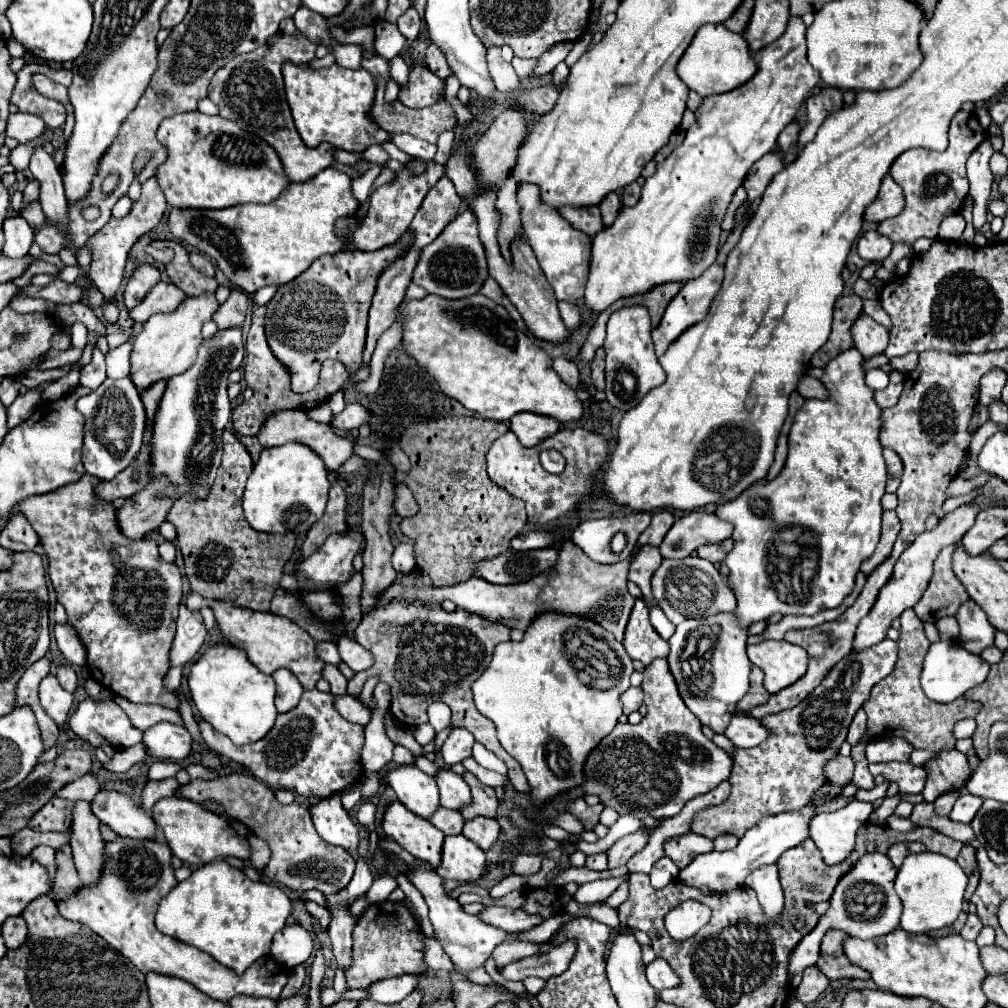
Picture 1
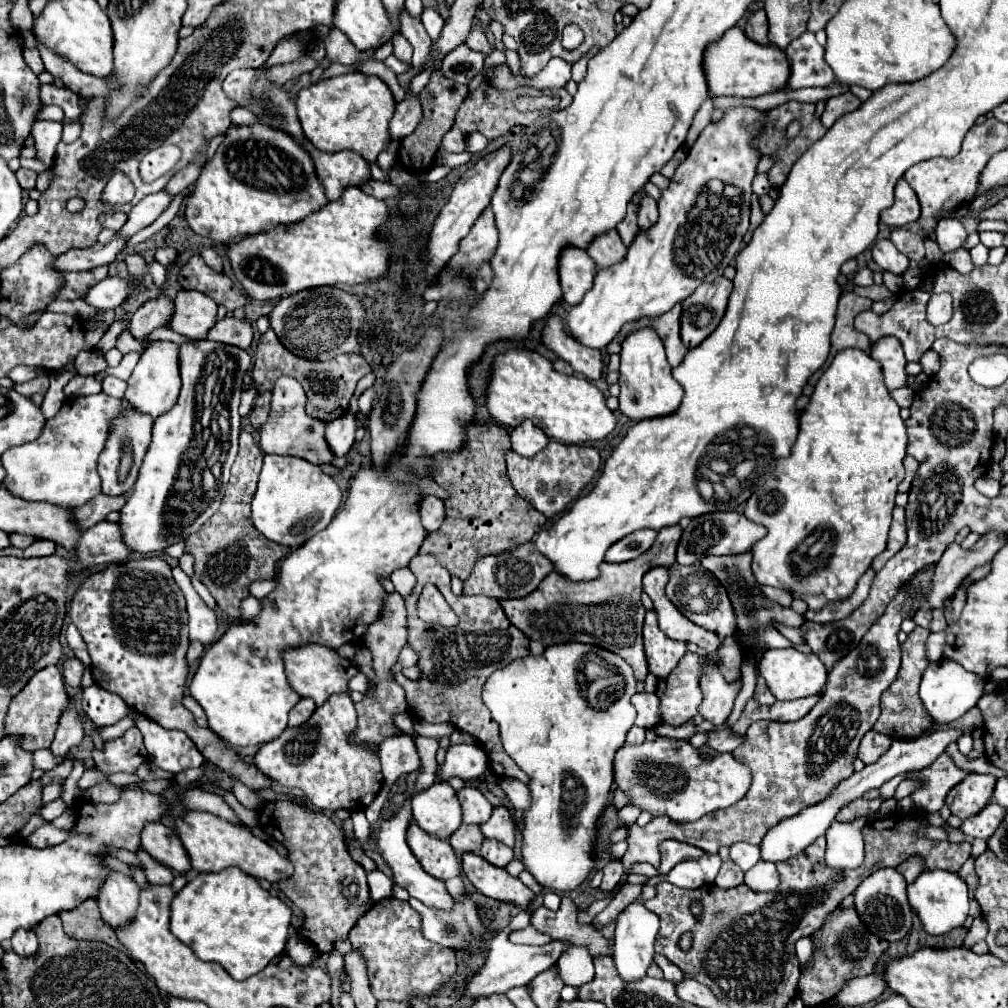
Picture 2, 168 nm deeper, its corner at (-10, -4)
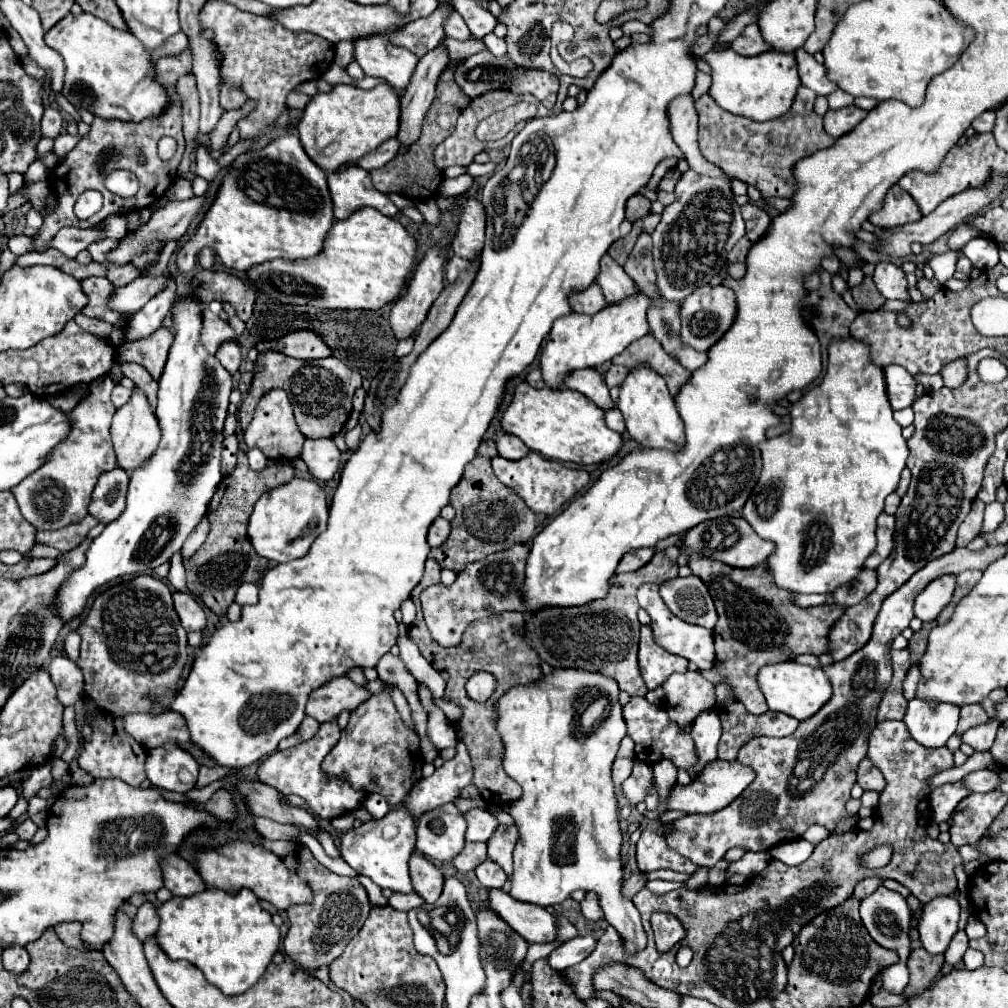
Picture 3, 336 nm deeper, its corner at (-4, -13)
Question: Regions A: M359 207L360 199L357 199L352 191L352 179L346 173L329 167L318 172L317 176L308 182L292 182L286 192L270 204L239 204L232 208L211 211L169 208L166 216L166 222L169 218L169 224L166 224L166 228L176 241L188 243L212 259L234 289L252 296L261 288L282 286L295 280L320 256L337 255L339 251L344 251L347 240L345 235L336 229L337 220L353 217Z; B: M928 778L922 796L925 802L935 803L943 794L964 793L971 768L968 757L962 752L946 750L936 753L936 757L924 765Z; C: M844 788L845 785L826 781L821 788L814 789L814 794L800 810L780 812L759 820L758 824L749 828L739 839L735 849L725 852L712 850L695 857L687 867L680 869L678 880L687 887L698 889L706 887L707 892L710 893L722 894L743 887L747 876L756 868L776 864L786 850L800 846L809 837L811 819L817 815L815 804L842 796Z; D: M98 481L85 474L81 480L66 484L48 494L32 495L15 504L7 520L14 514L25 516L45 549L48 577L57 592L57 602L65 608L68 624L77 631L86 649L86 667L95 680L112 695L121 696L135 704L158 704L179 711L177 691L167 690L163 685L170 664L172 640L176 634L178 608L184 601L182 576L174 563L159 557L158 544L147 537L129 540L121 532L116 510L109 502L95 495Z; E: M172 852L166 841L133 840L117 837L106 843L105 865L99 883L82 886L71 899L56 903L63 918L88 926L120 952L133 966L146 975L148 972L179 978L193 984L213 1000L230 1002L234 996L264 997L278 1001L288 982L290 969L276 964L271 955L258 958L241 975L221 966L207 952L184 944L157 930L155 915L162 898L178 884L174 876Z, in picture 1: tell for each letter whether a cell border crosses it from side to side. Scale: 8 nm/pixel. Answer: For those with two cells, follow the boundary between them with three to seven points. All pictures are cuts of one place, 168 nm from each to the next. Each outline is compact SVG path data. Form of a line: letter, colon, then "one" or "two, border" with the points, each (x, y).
A: one
B: one
C: one
D: one
E: one

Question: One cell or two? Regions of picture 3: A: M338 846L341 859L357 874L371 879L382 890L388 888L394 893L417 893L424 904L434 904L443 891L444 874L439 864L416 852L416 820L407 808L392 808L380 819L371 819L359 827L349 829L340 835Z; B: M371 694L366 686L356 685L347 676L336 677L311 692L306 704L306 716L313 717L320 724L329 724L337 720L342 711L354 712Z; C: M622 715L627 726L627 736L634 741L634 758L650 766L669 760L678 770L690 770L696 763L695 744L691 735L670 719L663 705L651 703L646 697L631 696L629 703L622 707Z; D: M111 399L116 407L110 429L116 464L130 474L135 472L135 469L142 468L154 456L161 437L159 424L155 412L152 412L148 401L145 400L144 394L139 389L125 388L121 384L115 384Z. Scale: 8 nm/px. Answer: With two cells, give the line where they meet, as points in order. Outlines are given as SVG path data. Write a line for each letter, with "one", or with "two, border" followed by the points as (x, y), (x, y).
A: two, border (415, 851), (408, 860), (409, 878), (414, 892)
B: one
C: one
D: two, border (134, 388), (129, 400), (116, 408)

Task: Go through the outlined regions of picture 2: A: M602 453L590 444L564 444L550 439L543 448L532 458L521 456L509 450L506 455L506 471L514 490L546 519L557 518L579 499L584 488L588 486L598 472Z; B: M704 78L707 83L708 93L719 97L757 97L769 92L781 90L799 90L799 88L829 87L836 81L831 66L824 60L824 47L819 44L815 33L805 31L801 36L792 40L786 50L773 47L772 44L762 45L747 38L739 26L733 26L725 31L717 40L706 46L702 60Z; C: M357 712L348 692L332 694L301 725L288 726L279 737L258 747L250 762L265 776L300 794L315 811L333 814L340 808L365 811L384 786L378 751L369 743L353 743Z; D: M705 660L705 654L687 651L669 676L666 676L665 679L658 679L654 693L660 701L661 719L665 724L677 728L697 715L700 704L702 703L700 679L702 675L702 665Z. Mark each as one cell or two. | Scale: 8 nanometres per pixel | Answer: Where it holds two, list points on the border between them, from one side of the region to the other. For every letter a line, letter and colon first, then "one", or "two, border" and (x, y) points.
A: one
B: two, border (784, 50), (789, 73), (782, 89)
C: one
D: one

